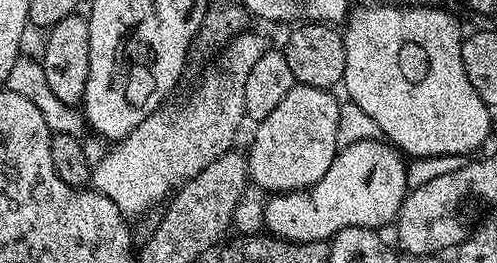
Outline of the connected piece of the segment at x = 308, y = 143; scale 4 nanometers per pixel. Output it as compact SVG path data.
M297 83L279 101L279 106L256 128L253 148L247 151L249 173L254 184L258 183L268 193L302 191L315 185L331 161L335 161L339 137L339 109L341 103L332 90L324 91L311 85Z

